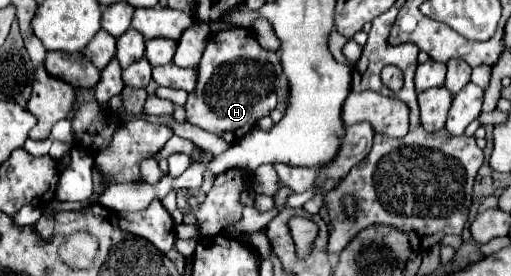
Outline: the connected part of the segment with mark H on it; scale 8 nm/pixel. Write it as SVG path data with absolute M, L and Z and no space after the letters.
M231 28L225 32L217 32L209 38L203 58L197 66L197 86L185 102L187 122L217 136L223 134L233 134L233 138L245 136L247 132L253 130L259 118L269 116L269 112L277 106L277 84L281 84L281 62L275 52L263 50L263 46L255 42L255 34L251 34L251 30Z

